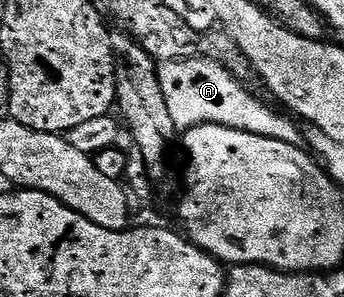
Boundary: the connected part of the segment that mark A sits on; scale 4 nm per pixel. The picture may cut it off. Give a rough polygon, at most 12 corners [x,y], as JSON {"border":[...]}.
{"border":[[166,60],[157,73],[178,130],[200,124],[302,143],[217,60]]}

